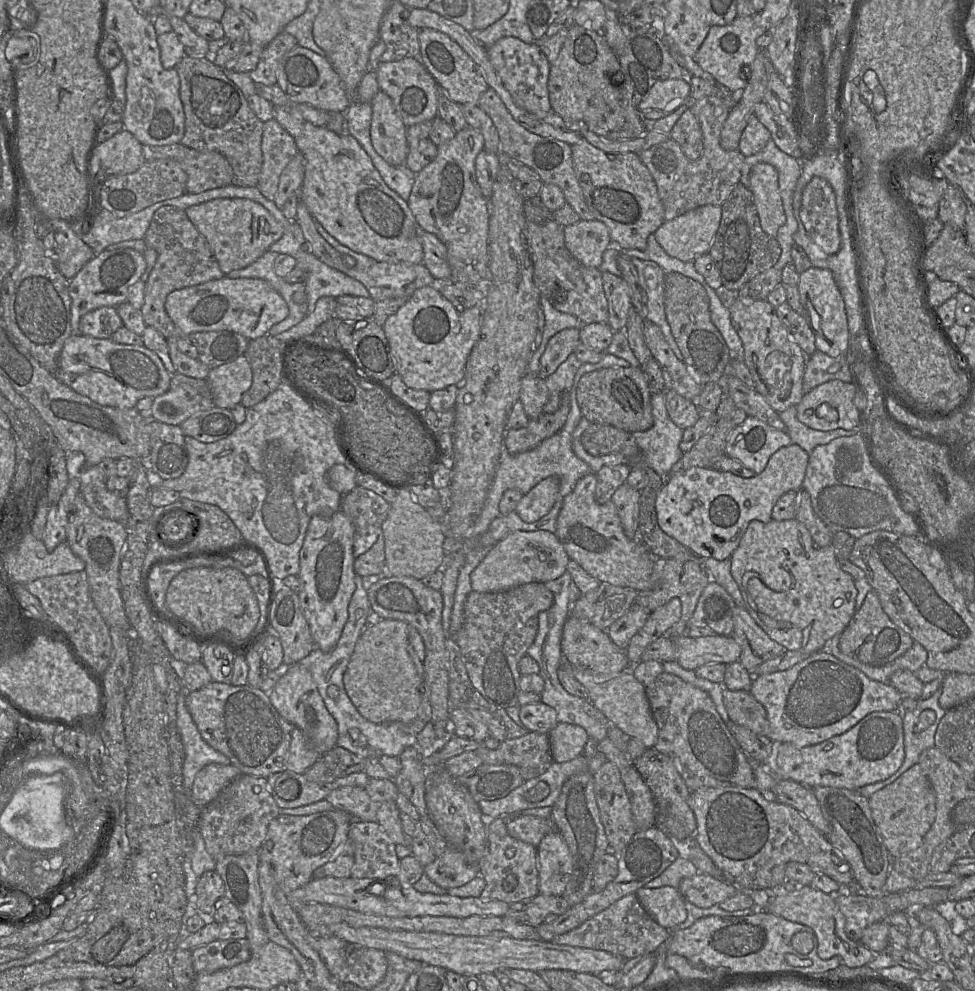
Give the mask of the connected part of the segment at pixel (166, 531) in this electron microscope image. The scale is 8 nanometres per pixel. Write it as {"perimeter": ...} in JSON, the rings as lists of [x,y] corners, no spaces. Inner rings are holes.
{"perimeter":[[[175,509],[163,515],[158,522],[158,536],[163,543],[190,541],[196,528],[196,518],[182,509]]]}

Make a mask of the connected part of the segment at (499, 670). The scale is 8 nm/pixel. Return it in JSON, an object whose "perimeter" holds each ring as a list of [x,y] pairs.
{"perimeter":[[[539,582],[502,592],[471,591],[468,595],[462,626],[453,638],[460,647],[472,685],[490,704],[503,709],[518,705],[519,661],[536,638],[538,615],[553,602],[552,591]]]}

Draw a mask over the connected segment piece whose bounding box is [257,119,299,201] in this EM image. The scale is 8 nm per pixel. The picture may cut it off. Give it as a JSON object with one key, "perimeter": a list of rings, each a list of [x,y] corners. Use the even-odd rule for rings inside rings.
{"perimeter":[[[275,119],[263,122],[261,151],[262,166],[257,187],[266,199],[274,201],[281,174],[299,151],[293,137]]]}

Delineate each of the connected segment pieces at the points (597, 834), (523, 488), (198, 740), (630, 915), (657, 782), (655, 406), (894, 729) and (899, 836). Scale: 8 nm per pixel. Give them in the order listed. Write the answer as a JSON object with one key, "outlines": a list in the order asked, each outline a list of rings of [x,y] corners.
{"outlines":[[[[586,771],[571,776],[562,786],[560,795],[552,806],[550,821],[566,842],[572,857],[572,873],[561,897],[569,907],[580,903],[592,892],[595,867],[601,856],[610,851],[597,806],[594,778]]],[[[606,352],[603,354],[603,357],[599,362],[583,363],[580,365],[574,376],[573,385],[570,390],[570,410],[564,426],[556,434],[543,440],[535,448],[518,454],[510,454],[503,441],[503,451],[500,456],[496,474],[489,489],[487,498],[484,502],[480,515],[465,539],[479,539],[480,536],[482,536],[488,530],[490,524],[500,516],[499,503],[503,497],[503,494],[508,489],[516,489],[525,495],[541,480],[549,476],[557,476],[560,479],[560,490],[558,497],[566,497],[574,490],[577,482],[582,477],[592,472],[589,465],[578,458],[572,449],[572,433],[583,417],[577,403],[577,386],[584,374],[602,368],[616,366],[629,367],[630,364],[625,359]]],[[[181,682],[177,699],[176,725],[181,736],[185,751],[183,763],[183,784],[186,791],[190,791],[196,774],[208,764],[231,764],[230,760],[218,750],[212,748],[201,736],[191,714],[186,706],[186,696],[189,694]]],[[[634,893],[622,897],[608,908],[587,919],[577,928],[574,928],[565,934],[554,936],[550,942],[558,945],[601,950],[627,960],[646,954],[656,954],[662,944],[665,942],[668,943],[669,937],[670,931],[661,927],[652,919],[652,917],[644,910]]],[[[651,747],[646,749],[645,752],[634,761],[633,766],[651,790],[655,800],[655,826],[675,842],[681,842],[687,837],[694,836],[697,823],[694,812],[688,804],[691,791],[684,783],[674,759]]],[[[664,391],[651,394],[651,409],[652,427],[631,434],[644,456],[646,465],[667,480],[671,467],[683,455],[679,448],[683,429],[669,418]]],[[[879,711],[868,714],[843,734],[815,745],[796,747],[790,743],[778,743],[773,761],[765,766],[777,779],[791,780],[809,788],[824,786],[858,790],[896,773],[904,756],[903,716],[897,711]]],[[[919,763],[910,767],[893,783],[873,793],[869,804],[883,842],[895,859],[921,845],[936,817],[935,794]]]]}

